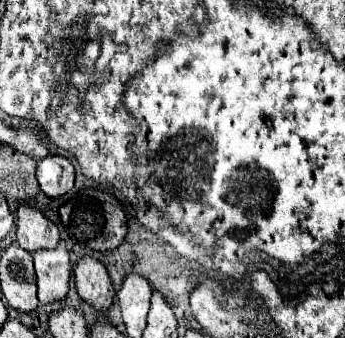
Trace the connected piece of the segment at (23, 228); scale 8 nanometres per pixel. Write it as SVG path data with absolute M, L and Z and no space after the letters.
M20 205L18 207L18 245L26 249L28 253L40 251L40 249L54 249L60 241L58 227L42 215L42 211Z

